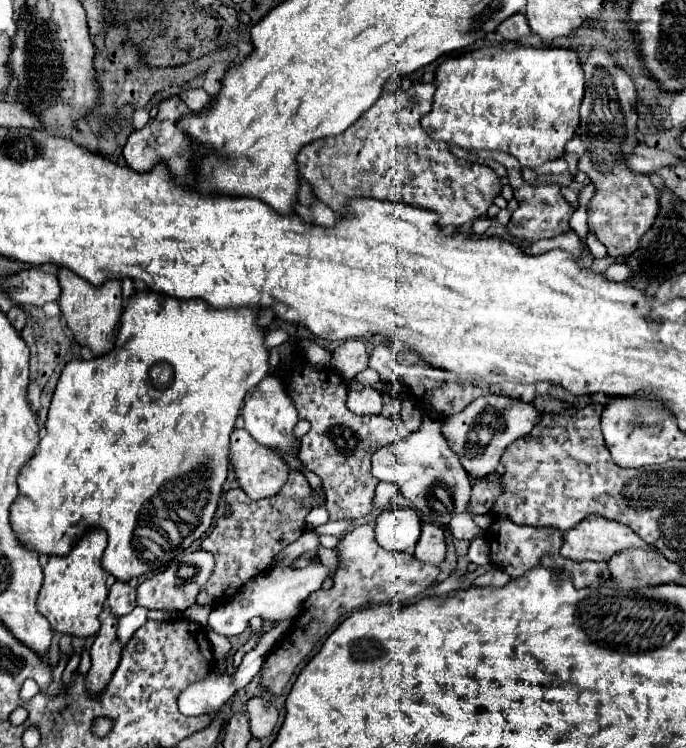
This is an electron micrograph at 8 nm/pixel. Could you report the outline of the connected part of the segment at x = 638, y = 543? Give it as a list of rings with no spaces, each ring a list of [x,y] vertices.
[[[586,518],[580,526],[564,534],[562,556],[574,562],[608,562],[614,554],[626,552],[630,548],[650,550],[650,544],[646,544],[642,538],[632,534],[632,530],[620,526],[618,522]]]

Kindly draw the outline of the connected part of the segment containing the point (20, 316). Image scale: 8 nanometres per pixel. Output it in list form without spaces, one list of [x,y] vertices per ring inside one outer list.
[[[12,306],[8,312],[6,312],[6,316],[8,316],[8,320],[10,320],[10,324],[20,332],[22,328],[24,328],[24,324],[26,324],[26,312],[22,310],[22,308],[18,308],[18,306]]]

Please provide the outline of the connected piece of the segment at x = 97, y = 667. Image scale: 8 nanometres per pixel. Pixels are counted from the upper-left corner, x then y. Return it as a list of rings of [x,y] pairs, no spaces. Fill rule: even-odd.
[[[104,608],[100,614],[100,622],[102,622],[102,626],[100,626],[94,646],[90,650],[92,668],[86,676],[86,690],[92,698],[102,694],[102,690],[108,686],[108,680],[112,678],[112,674],[120,662],[120,652],[122,652],[122,646],[116,638],[118,618],[112,618],[112,614],[108,614],[108,608]]]

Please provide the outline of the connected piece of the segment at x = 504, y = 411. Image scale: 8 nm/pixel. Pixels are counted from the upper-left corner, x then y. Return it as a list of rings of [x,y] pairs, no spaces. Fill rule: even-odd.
[[[486,396],[474,400],[456,416],[450,416],[442,426],[442,434],[450,444],[450,448],[458,454],[460,464],[470,476],[470,480],[478,480],[482,476],[496,472],[504,446],[528,434],[536,418],[540,418],[540,412],[534,408],[534,404],[526,404],[522,400],[504,398],[504,396]]]

